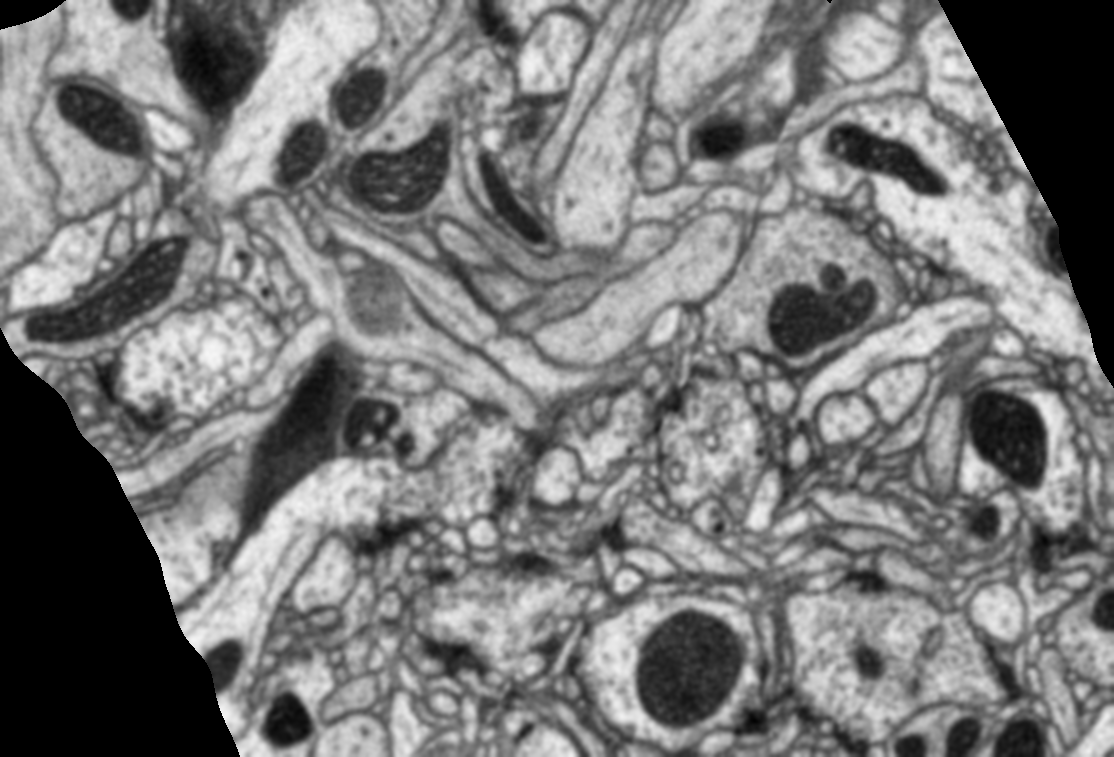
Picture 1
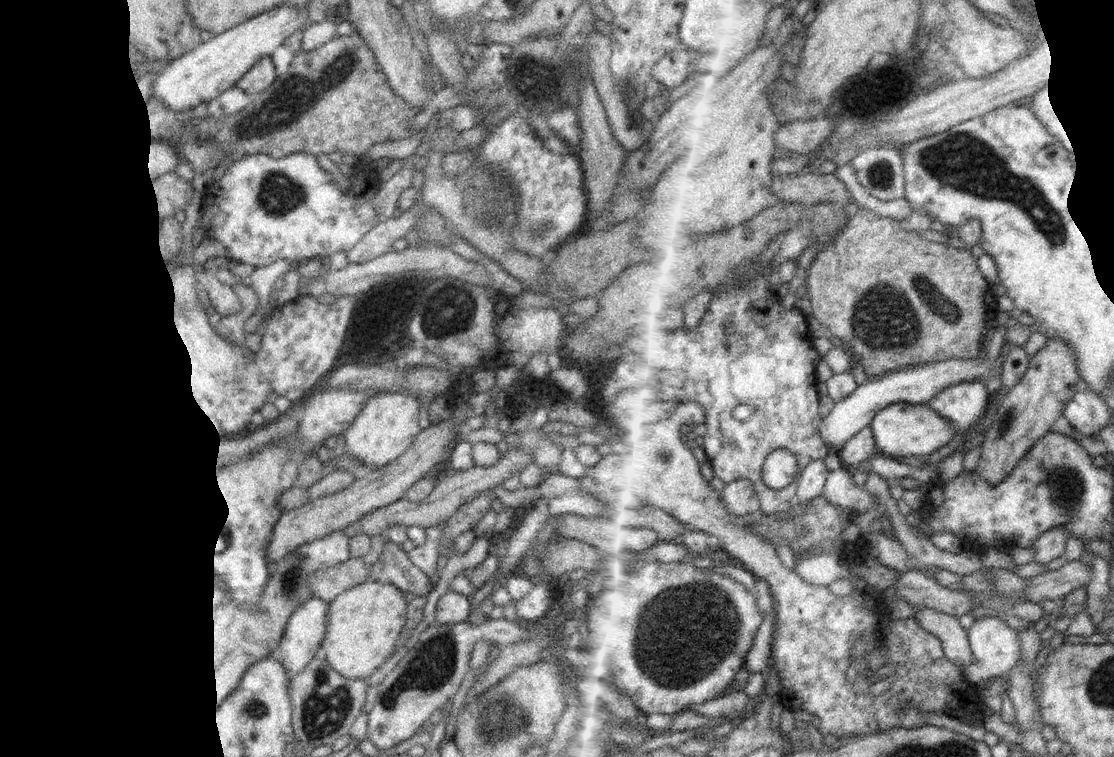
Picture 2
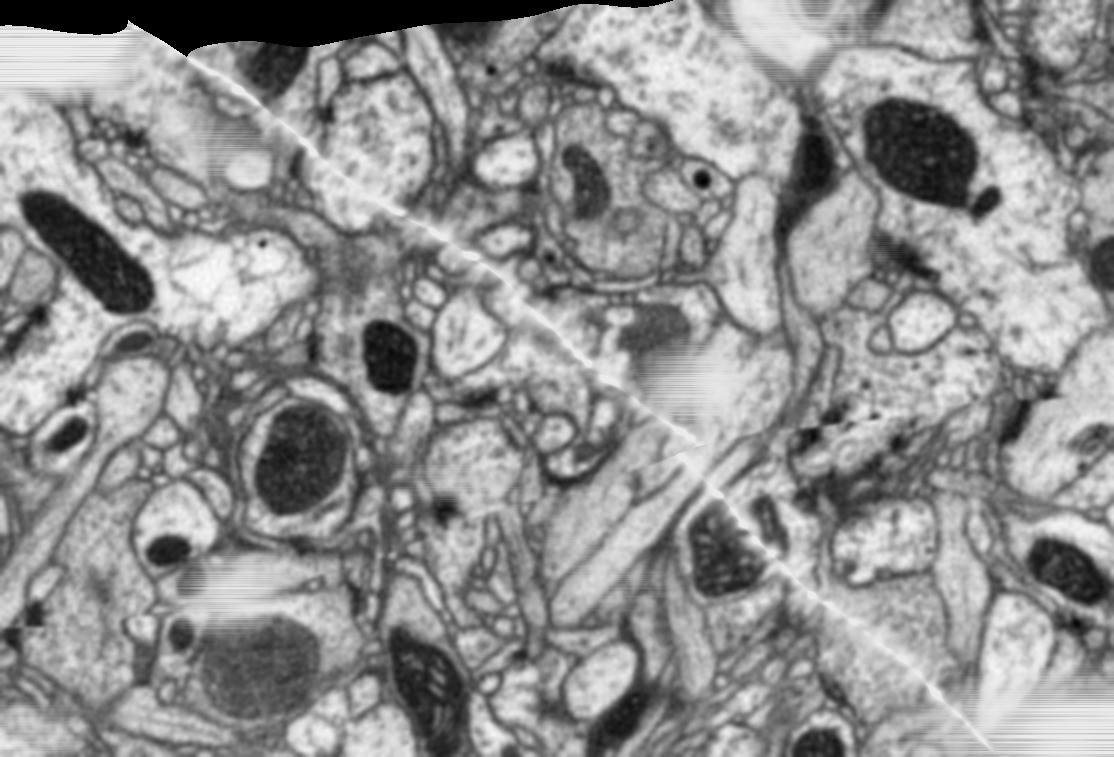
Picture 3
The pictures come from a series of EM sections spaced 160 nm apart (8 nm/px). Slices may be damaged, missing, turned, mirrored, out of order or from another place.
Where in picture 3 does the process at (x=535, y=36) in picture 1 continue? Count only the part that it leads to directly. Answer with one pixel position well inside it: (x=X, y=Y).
(x=923, y=317)

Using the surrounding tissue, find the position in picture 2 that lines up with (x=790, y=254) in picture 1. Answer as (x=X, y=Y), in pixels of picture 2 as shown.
(x=890, y=259)

